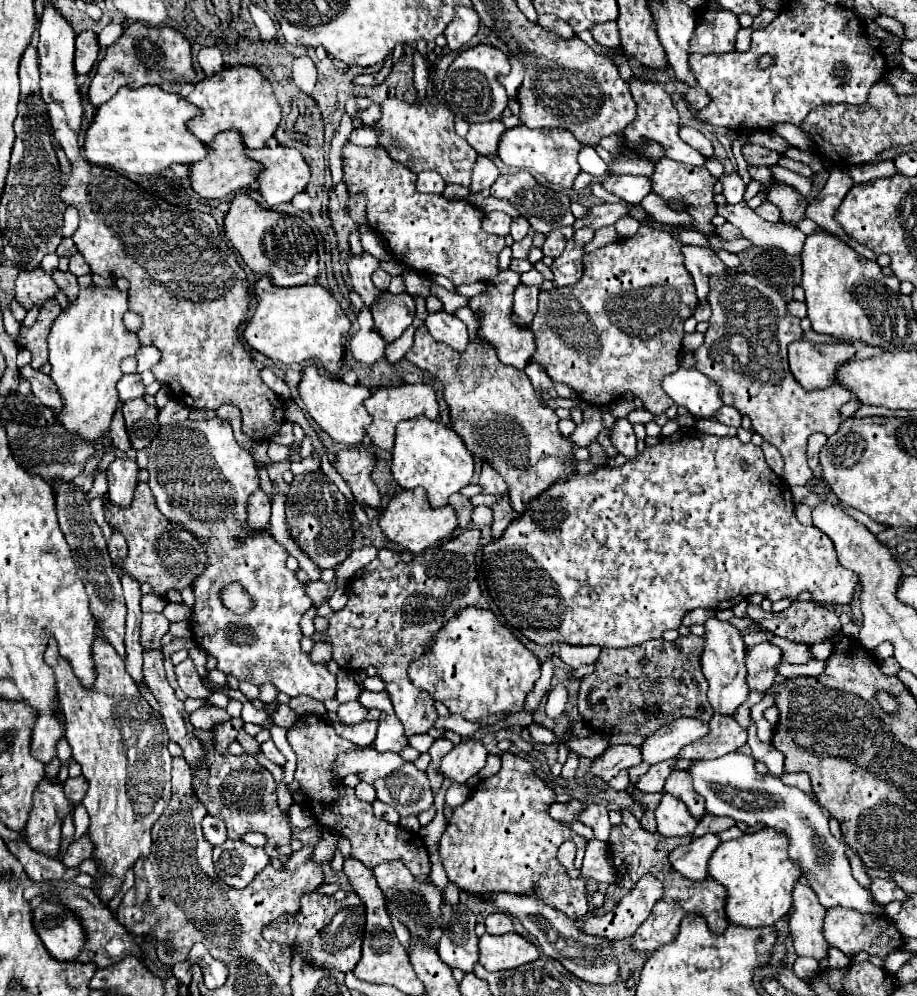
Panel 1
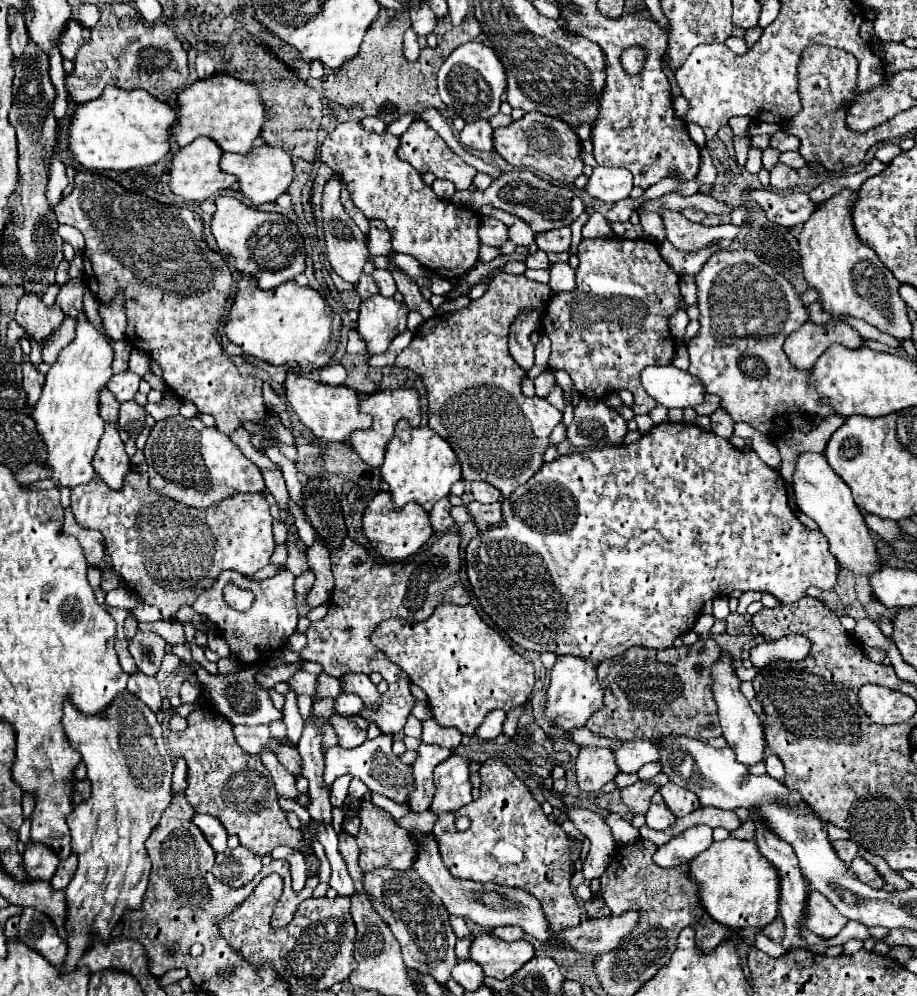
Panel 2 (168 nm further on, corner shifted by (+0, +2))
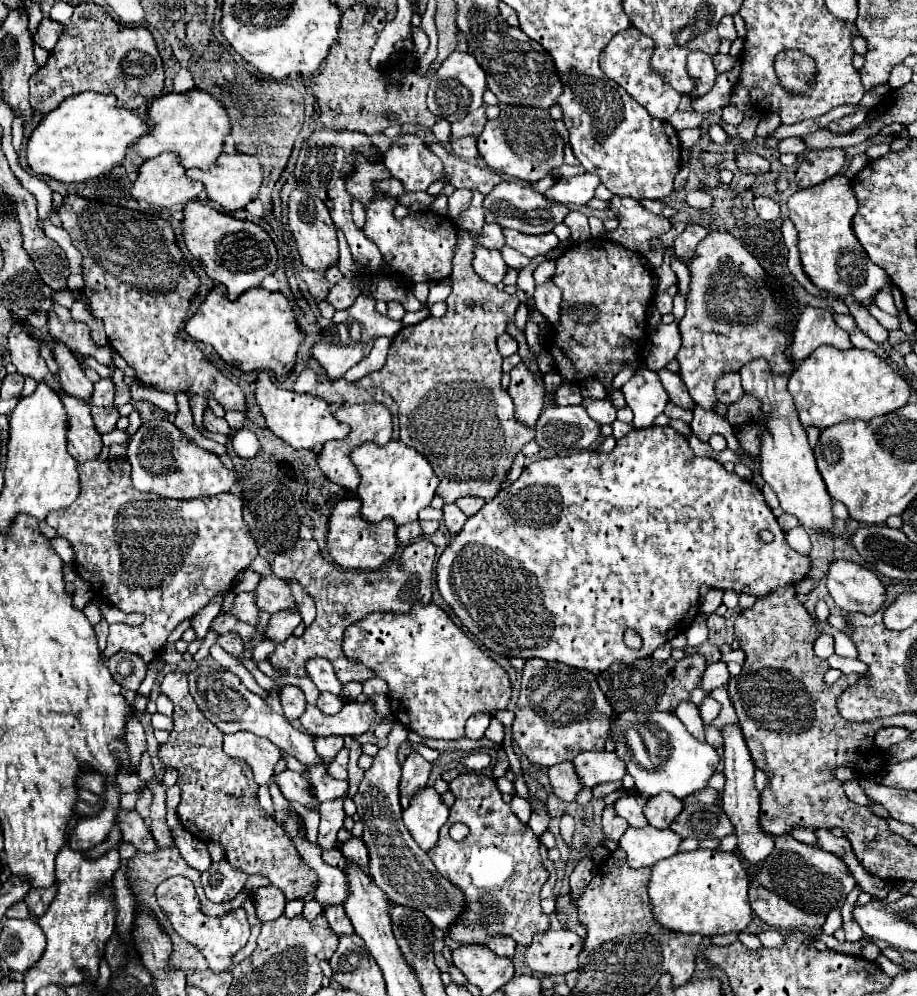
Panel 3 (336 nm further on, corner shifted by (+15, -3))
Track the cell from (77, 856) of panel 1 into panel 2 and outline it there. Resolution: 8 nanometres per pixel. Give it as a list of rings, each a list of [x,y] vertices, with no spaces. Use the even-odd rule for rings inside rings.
[[[71,852],[71,856],[69,856],[69,858],[65,858],[65,860],[61,860],[61,862],[59,862],[59,868],[57,868],[55,876],[51,878],[53,888],[65,888],[65,886],[69,884],[69,880],[71,880],[71,876],[73,876],[75,868],[77,868],[77,854],[75,854],[75,852]]]

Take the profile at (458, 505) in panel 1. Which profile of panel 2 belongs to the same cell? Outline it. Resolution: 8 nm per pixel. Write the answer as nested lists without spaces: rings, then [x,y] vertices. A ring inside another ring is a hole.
[[[441,498],[441,500],[433,506],[433,510],[429,512],[431,524],[433,524],[435,532],[447,532],[449,528],[455,526],[455,520],[453,520],[453,516],[449,514],[449,510],[451,510],[449,498]]]

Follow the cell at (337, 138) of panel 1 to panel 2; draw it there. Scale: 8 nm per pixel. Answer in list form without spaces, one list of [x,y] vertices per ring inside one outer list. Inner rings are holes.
[[[333,176],[323,192],[323,228],[325,228],[325,242],[327,242],[327,256],[329,262],[345,282],[357,286],[359,278],[363,276],[363,266],[367,262],[367,242],[363,232],[355,226],[355,222],[347,216],[343,206],[339,204],[339,194],[341,194],[341,182],[337,176]]]

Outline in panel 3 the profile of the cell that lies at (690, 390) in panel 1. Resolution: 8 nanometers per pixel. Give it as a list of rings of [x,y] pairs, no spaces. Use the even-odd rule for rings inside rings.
[[[640,367],[626,385],[622,385],[626,405],[634,413],[634,427],[652,427],[654,419],[664,411],[668,393],[664,391],[658,375],[646,367]]]

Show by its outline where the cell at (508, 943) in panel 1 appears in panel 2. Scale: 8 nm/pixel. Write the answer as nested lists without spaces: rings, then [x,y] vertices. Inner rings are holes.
[[[479,934],[471,944],[471,958],[483,968],[485,976],[503,980],[519,970],[535,956],[533,944],[527,940],[503,942],[491,934]]]

